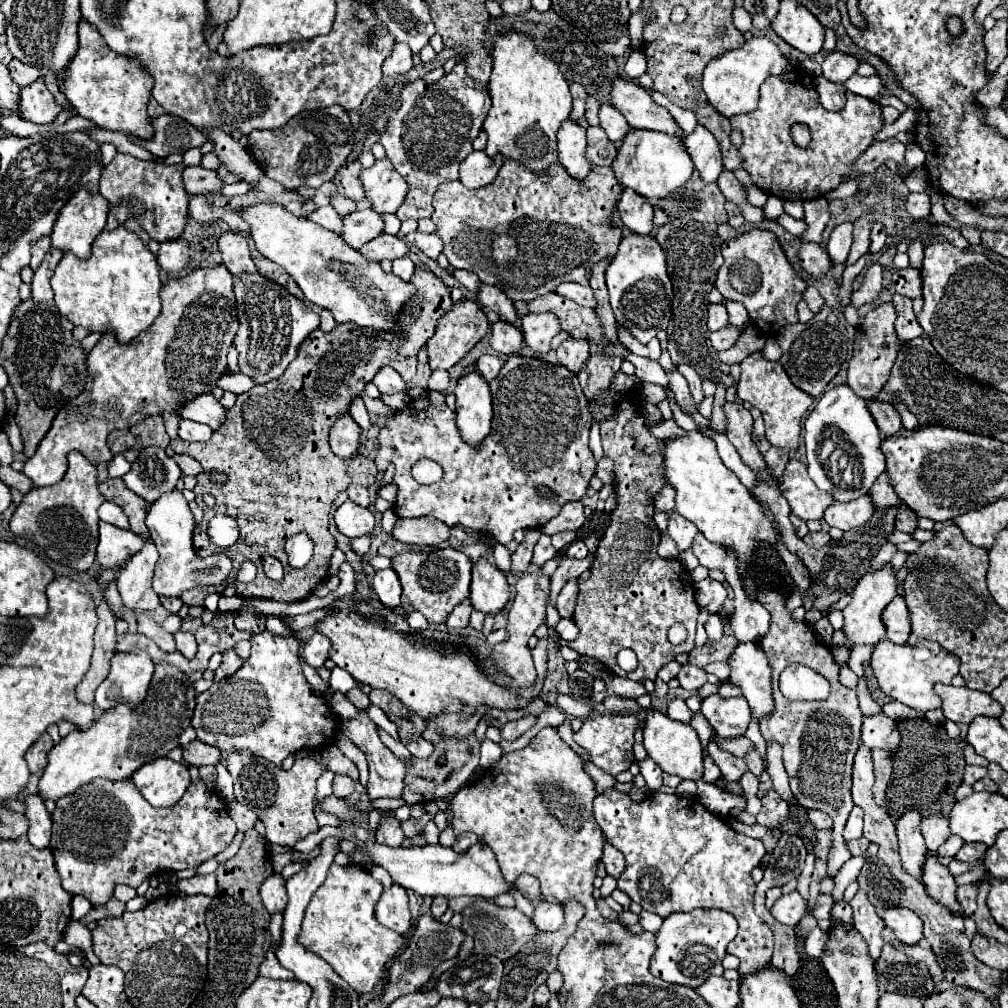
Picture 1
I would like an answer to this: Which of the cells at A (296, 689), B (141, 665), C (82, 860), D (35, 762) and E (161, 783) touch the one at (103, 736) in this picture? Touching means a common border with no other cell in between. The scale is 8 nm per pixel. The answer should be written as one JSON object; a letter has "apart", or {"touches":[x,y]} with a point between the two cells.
{"A":{"touches":[193,710]},"B":{"touches":[129,704]},"C":{"touches":[91,782]},"D":{"touches":[46,758]},"E":{"touches":[147,762]}}

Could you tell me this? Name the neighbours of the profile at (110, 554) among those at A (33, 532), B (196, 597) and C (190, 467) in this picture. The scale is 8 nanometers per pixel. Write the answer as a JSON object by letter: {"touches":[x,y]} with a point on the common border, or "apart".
{"A":{"touches":[97,540]},"B":"apart","C":"apart"}

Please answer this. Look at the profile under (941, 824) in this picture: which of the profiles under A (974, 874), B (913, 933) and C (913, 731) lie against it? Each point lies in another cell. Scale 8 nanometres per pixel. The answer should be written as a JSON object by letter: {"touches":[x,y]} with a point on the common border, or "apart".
{"A":"apart","B":"apart","C":{"touches":[935,813]}}

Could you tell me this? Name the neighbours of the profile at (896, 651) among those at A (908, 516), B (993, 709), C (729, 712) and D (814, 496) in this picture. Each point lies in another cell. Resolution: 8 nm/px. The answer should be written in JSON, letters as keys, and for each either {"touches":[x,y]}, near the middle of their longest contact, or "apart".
{"A":"apart","B":{"touches":[937,694]},"C":"apart","D":"apart"}

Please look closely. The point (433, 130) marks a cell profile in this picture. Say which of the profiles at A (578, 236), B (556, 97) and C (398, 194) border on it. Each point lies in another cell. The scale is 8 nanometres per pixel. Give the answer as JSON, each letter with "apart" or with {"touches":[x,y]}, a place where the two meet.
{"A":{"touches":[436,190]},"B":{"touches":[489,107]},"C":{"touches":[403,177]}}

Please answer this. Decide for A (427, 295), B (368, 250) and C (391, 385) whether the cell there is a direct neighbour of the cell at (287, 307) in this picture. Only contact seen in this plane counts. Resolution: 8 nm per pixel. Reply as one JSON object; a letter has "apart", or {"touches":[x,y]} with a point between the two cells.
{"A":{"touches":[291,362]},"B":"apart","C":"apart"}

